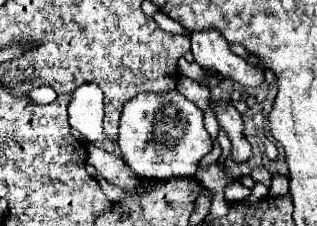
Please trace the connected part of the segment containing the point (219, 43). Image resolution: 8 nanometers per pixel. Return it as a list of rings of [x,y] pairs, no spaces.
[[[199,30],[191,32],[191,52],[195,62],[217,72],[221,78],[235,80],[243,86],[259,86],[263,82],[263,72],[247,64],[241,56],[231,52],[229,42],[219,30]]]

